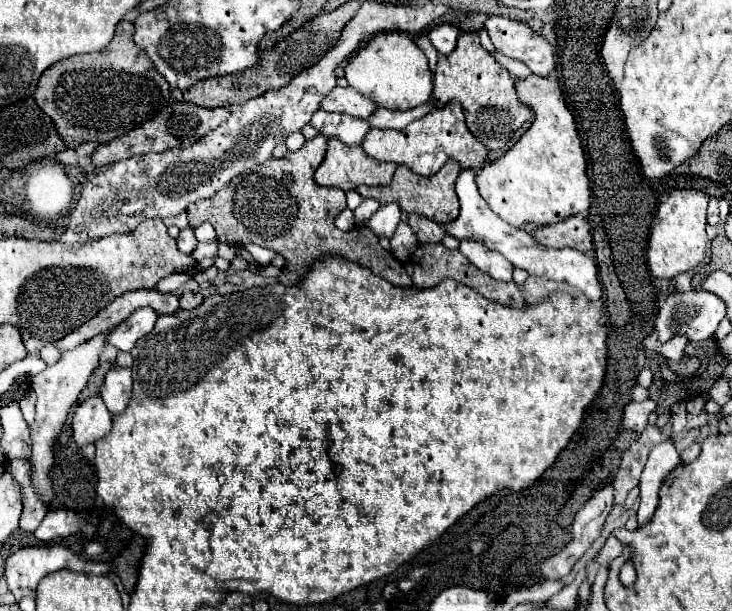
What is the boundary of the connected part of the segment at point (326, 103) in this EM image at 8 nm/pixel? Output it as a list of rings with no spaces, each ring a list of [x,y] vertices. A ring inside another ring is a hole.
[[[335,87],[321,101],[321,109],[329,113],[343,113],[343,115],[367,119],[377,107],[373,101],[365,99],[361,93],[353,91],[351,87]]]

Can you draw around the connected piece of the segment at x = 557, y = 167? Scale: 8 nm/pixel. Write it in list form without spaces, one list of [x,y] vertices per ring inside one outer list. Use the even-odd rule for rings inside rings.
[[[529,75],[515,79],[515,89],[521,103],[535,113],[535,121],[503,157],[485,163],[477,173],[481,197],[503,221],[517,229],[525,229],[527,223],[545,227],[587,211],[591,205],[587,161],[557,81]]]

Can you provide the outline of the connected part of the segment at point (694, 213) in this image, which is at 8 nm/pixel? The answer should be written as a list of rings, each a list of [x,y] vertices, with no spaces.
[[[675,189],[665,195],[665,199],[655,197],[653,209],[657,209],[651,231],[649,231],[649,255],[647,255],[647,269],[653,277],[671,279],[679,273],[685,273],[697,267],[705,257],[707,245],[707,201],[709,197],[703,191],[695,189]]]

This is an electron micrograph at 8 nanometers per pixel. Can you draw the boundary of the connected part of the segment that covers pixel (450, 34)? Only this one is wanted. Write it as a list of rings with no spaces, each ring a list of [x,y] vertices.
[[[441,23],[441,25],[435,25],[431,31],[429,31],[429,39],[433,43],[433,47],[439,51],[439,55],[449,55],[457,43],[457,35],[459,35],[459,29],[451,23]]]

